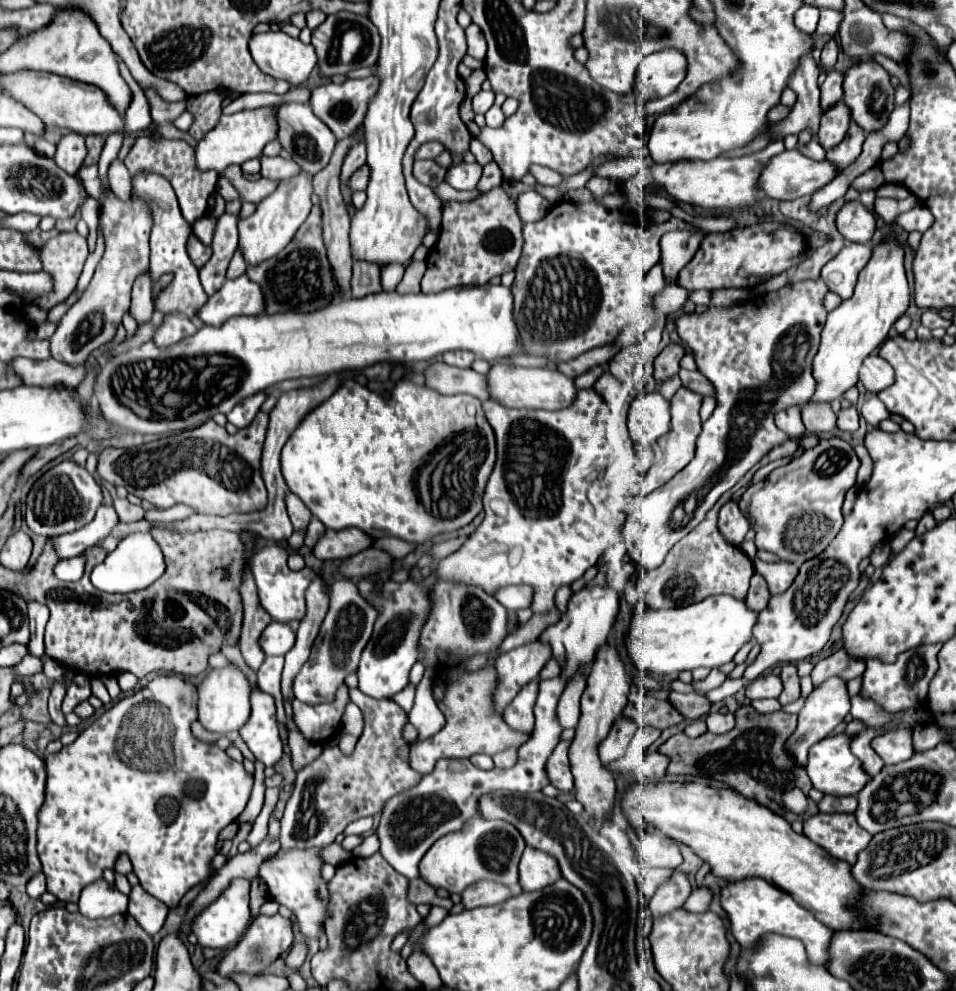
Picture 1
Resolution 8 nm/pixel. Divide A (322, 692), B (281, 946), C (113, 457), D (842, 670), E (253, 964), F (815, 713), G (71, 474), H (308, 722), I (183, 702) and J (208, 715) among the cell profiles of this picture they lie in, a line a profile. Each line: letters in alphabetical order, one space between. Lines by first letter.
A
B E
C
D
F
G
H
I
J

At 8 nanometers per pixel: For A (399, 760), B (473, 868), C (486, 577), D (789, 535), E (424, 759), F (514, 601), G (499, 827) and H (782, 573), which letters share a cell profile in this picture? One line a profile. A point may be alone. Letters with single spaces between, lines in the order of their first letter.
A
B G
C
D
E
F
H

